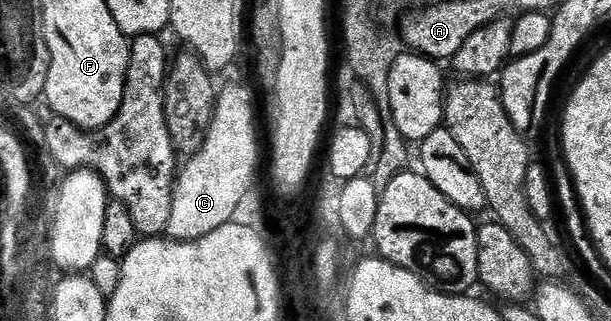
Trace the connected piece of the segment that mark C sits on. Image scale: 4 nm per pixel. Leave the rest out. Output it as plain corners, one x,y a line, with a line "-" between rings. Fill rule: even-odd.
239,84
222,87
216,97
214,118
210,122
205,144
178,173
166,235
172,241
192,242
227,225
237,204
252,191
258,160
251,94

